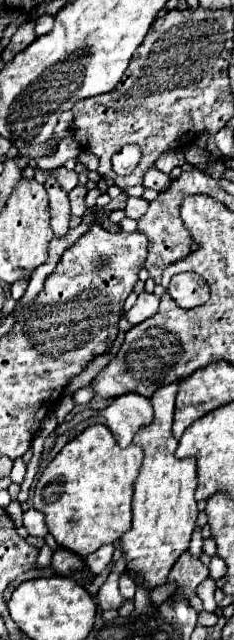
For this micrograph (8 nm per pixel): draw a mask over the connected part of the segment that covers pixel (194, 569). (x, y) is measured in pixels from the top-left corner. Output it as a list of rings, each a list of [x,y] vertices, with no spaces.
[[[185,552],[183,556],[179,556],[175,566],[171,568],[169,582],[177,582],[179,592],[185,592],[185,596],[189,598],[191,594],[195,594],[195,588],[207,576],[209,576],[209,568],[201,560],[193,558],[189,552]]]

